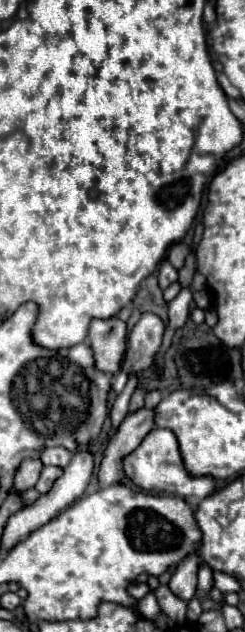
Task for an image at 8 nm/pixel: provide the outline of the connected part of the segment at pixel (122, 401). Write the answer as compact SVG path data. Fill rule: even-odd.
M132 376L132 378L128 380L126 388L118 394L116 402L112 404L110 420L112 420L112 428L114 428L114 430L118 430L118 426L120 426L122 420L126 418L126 414L128 414L128 400L130 400L130 396L132 396L132 392L134 392L136 386L138 386L138 380L136 380L136 376Z

